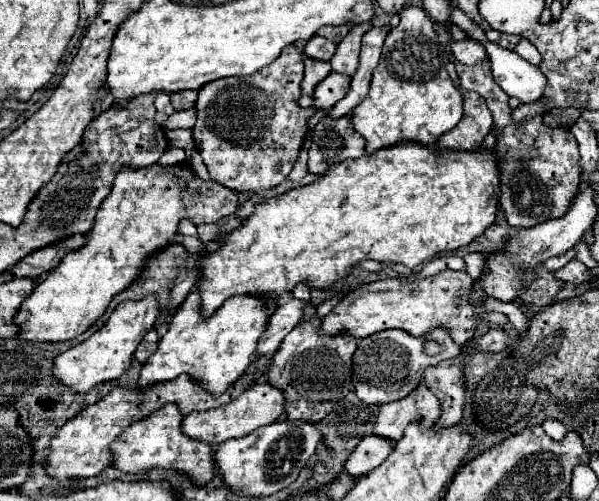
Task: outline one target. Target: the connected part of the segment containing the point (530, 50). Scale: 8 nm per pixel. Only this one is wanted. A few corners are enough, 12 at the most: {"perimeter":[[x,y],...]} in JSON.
{"perimeter":[[526,40],[516,44],[514,52],[530,64],[540,64],[538,50]]}

